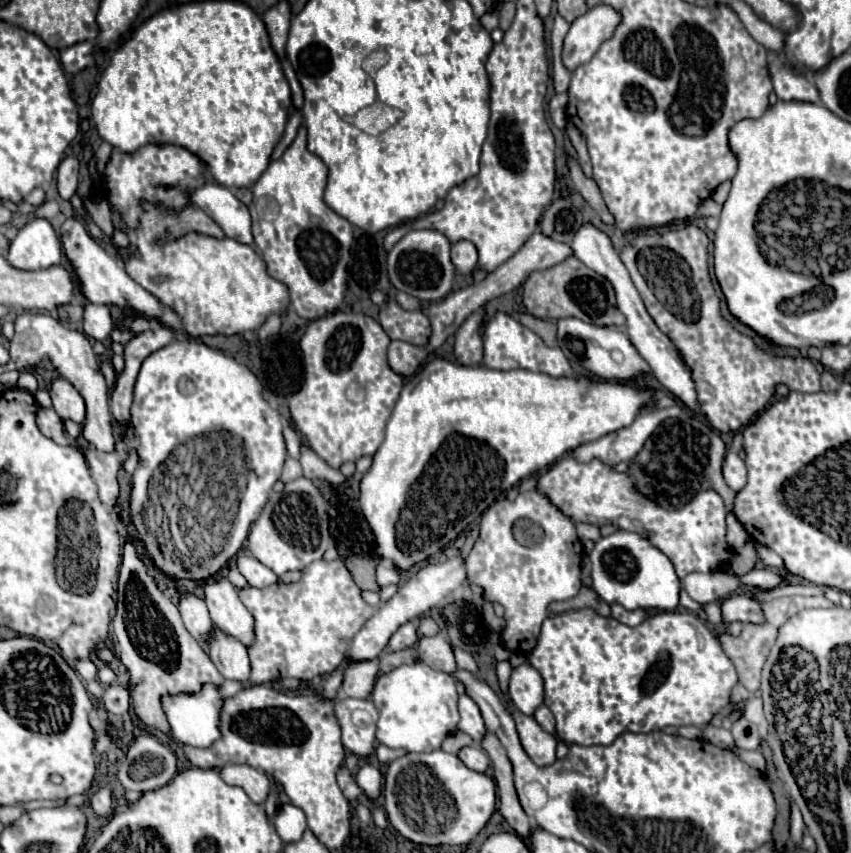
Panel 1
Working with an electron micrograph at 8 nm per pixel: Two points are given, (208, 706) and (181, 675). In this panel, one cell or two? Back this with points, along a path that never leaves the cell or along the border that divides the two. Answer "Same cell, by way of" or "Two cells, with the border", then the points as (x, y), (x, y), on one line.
Two cells, with the border (166, 718), (162, 704), (162, 700), (165, 697), (181, 693), (198, 693), (198, 690), (201, 690), (203, 685), (209, 685), (210, 687)

